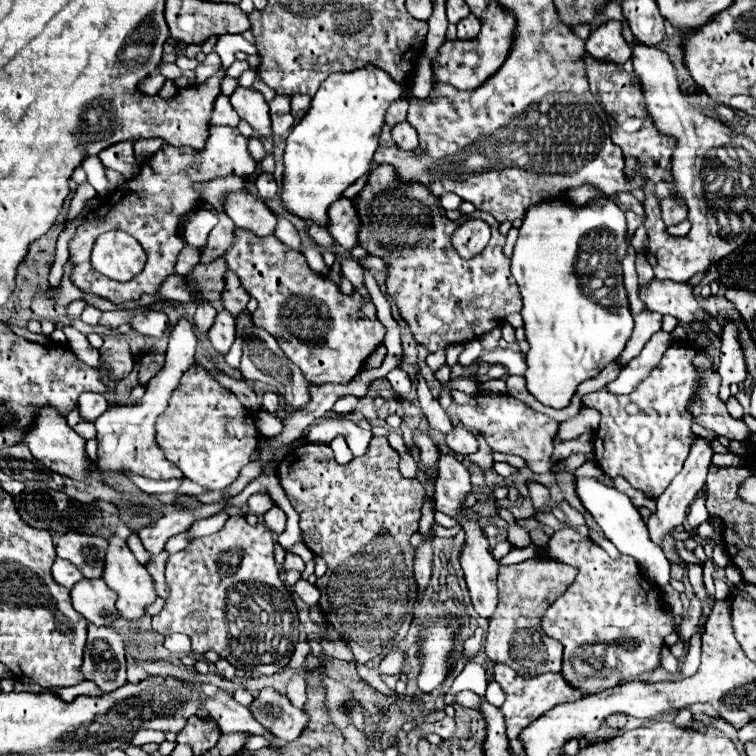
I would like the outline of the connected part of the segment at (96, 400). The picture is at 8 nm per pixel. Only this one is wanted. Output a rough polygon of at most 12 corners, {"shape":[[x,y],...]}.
{"shape":[[82,394],[78,408],[84,420],[106,412],[102,394]]}

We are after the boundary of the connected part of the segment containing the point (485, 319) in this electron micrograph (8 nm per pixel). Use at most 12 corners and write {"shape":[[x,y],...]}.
{"shape":[[376,168],[360,246],[430,352],[520,312],[496,228],[460,258],[422,184]]}

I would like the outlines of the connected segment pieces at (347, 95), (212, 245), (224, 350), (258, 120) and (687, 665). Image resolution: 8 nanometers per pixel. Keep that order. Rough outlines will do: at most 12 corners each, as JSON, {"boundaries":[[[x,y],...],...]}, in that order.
{"boundaries":[[[328,76],[286,140],[282,206],[328,226],[410,88]],[[209,203],[202,207],[218,214],[218,226],[208,236],[202,262],[212,262],[232,244],[234,222],[224,220]],[[222,310],[208,332],[212,348],[228,354],[236,320]],[[238,88],[230,100],[260,138],[272,134],[260,92]],[[698,626],[692,636],[684,662],[680,664],[682,678],[692,676],[700,666],[700,634]]]}

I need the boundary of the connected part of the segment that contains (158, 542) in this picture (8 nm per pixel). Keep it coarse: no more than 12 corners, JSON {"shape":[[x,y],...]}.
{"shape":[[226,500],[168,512],[152,528],[140,530],[150,554],[164,550],[172,536],[196,520],[210,518]]}

